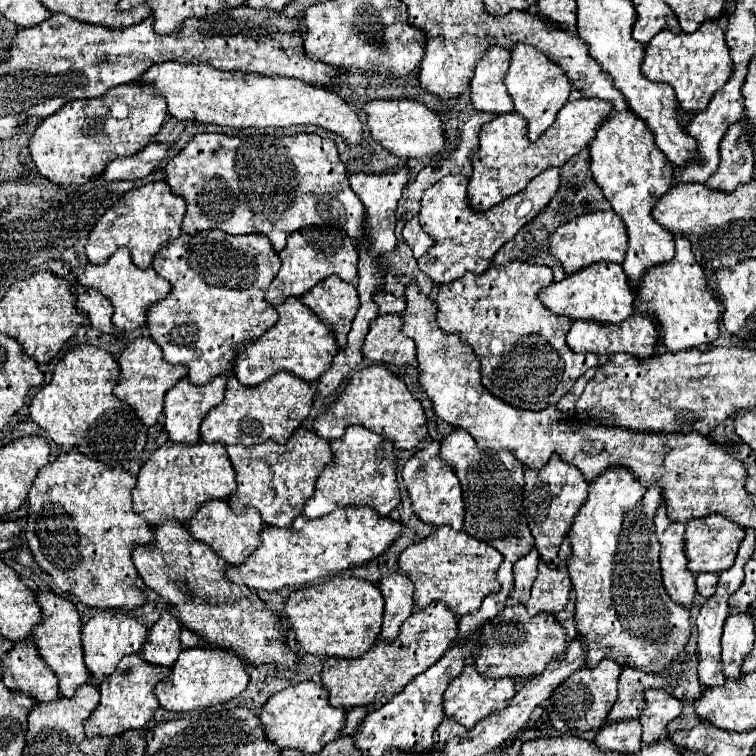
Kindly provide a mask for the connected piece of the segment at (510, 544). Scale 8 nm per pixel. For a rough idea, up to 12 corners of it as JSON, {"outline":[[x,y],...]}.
{"outline":[[457,428],[439,454],[457,474],[463,530],[503,554],[501,592],[461,616],[455,644],[497,616],[513,564],[535,548],[523,464]]}

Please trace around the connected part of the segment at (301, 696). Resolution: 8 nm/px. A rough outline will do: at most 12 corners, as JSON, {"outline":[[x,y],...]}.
{"outline":[[317,682],[267,700],[259,714],[281,750],[337,740],[347,710]]}

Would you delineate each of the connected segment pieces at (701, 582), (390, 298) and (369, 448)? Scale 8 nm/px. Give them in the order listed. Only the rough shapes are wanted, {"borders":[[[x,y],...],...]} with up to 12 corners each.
{"borders":[[[699,574],[697,592],[703,598],[717,590],[717,574]],[[385,290],[373,296],[379,314],[401,314],[407,308],[403,298]],[[349,426],[331,442],[303,508],[371,506],[387,516],[401,502],[389,440]]]}

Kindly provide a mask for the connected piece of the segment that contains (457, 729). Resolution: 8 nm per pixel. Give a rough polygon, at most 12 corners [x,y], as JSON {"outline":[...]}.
{"outline":[[445,716],[433,734],[441,748],[449,738],[467,732],[465,726]]}

